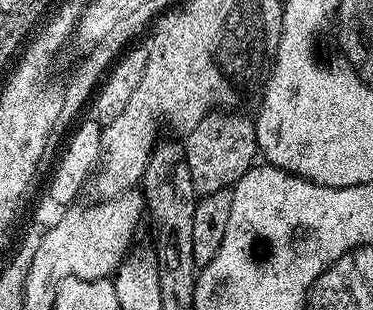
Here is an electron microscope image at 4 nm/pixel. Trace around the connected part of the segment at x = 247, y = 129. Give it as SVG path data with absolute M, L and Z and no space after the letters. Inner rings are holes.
M211 114L184 136L184 151L190 181L199 197L216 190L233 189L235 182L255 163L258 139L253 123L242 114Z

